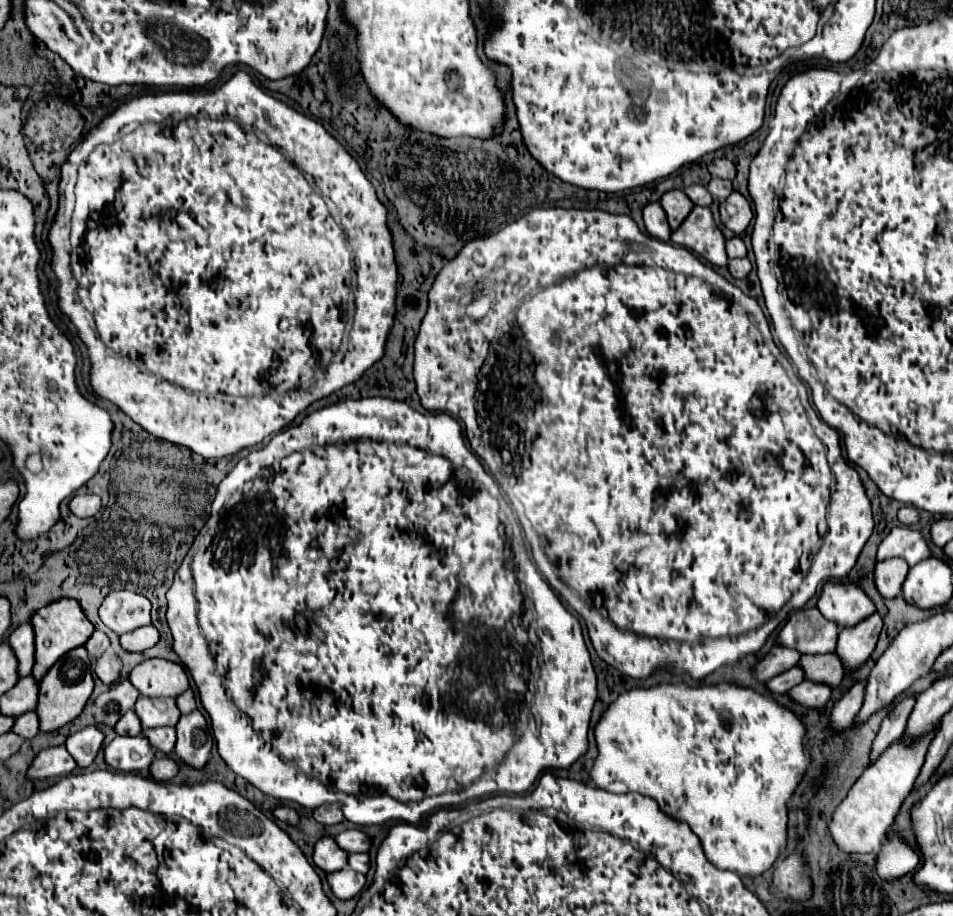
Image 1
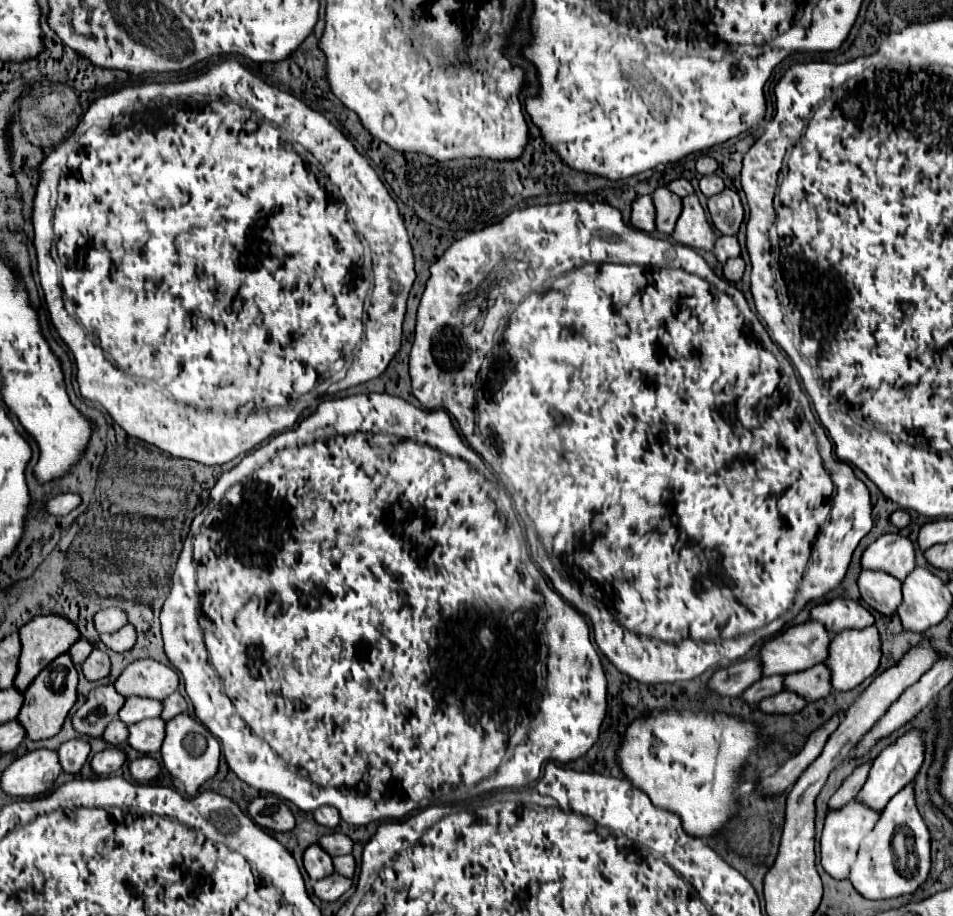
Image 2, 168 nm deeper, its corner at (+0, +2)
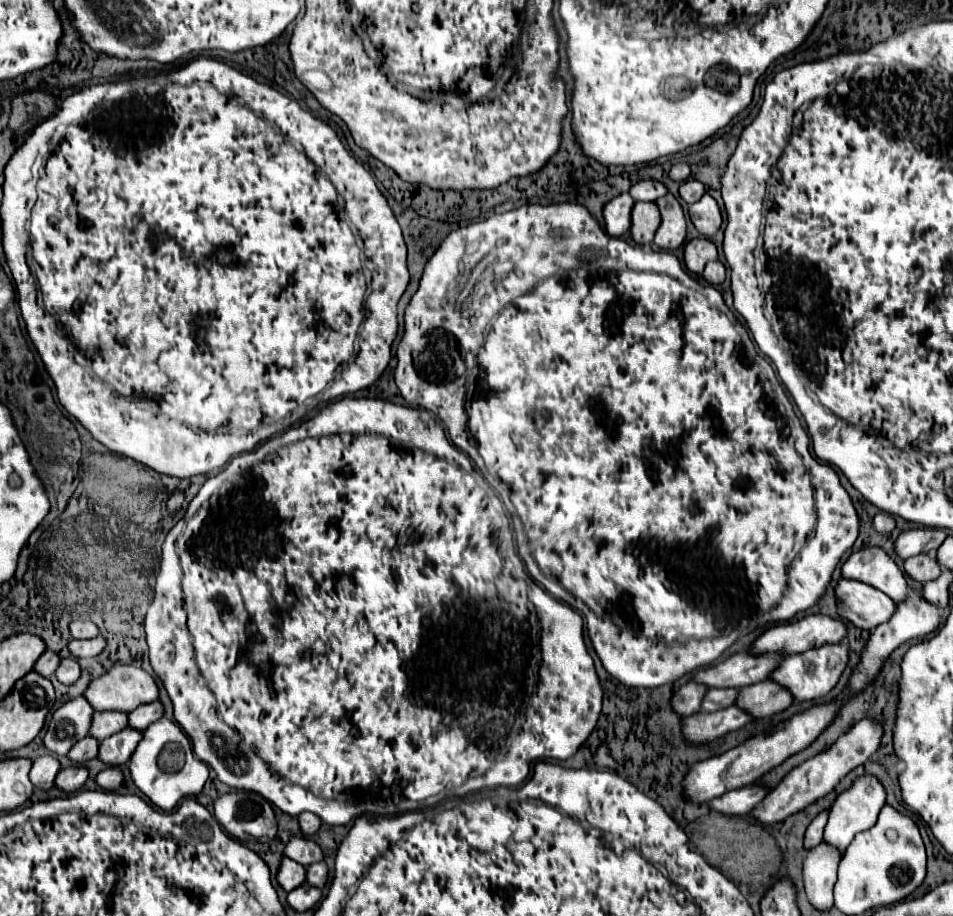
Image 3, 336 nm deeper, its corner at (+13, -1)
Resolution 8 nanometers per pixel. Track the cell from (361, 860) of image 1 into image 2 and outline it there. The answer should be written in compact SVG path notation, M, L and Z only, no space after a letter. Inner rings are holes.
M348 854L348 856L338 856L338 858L334 858L334 868L336 868L338 874L342 874L342 876L350 876L350 878L352 878L354 872L356 872L354 856Z

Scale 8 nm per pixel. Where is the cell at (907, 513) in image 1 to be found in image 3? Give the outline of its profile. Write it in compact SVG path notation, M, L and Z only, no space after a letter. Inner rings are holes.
M879 513L873 517L873 527L879 531L879 533L891 533L895 529L895 521L893 517L889 517L887 513Z

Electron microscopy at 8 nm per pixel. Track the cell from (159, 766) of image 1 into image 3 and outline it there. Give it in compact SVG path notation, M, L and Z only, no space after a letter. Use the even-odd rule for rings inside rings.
M107 767L95 777L95 783L105 791L115 791L123 783L123 773L117 767Z

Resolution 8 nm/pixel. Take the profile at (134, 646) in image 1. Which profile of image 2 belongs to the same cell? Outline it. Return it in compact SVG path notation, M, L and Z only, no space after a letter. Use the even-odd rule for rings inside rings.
M126 624L122 626L118 632L112 632L112 634L100 634L102 642L114 650L114 652L126 652L130 650L134 644L136 644L136 628L132 624Z

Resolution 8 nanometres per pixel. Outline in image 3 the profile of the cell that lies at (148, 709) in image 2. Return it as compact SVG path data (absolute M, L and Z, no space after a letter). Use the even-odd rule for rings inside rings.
M103 711L93 715L93 725L89 729L89 735L97 741L103 741L111 737L113 733L119 733L127 727L127 715L119 711Z

